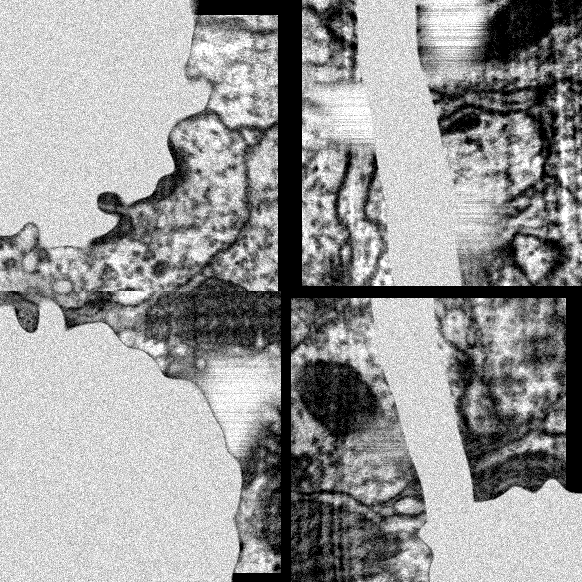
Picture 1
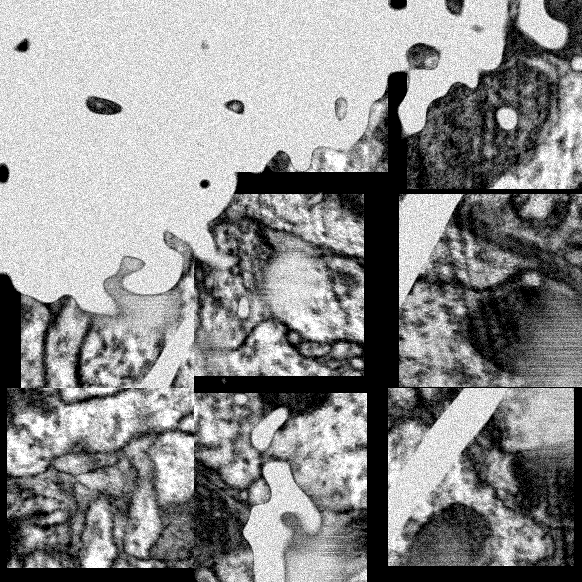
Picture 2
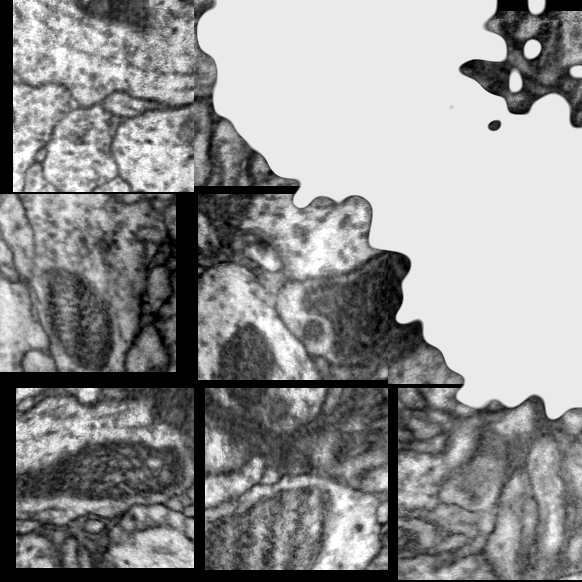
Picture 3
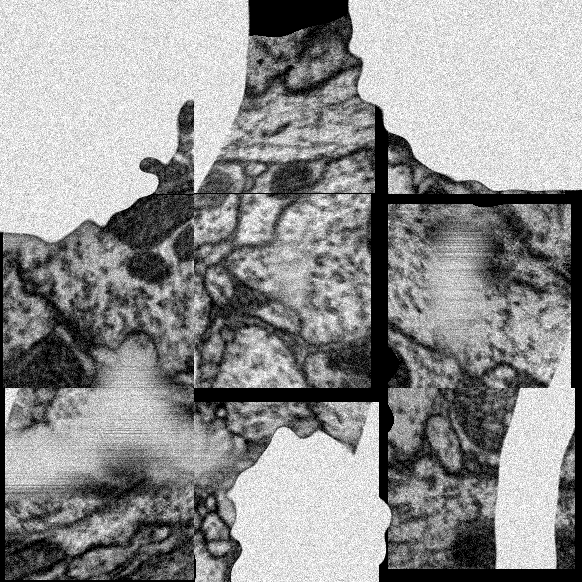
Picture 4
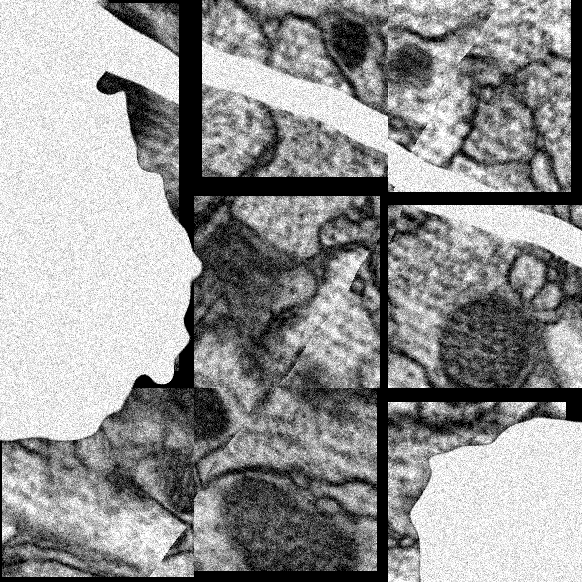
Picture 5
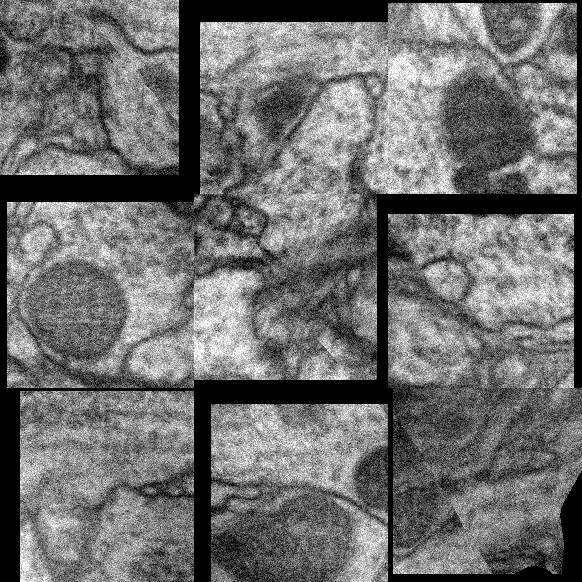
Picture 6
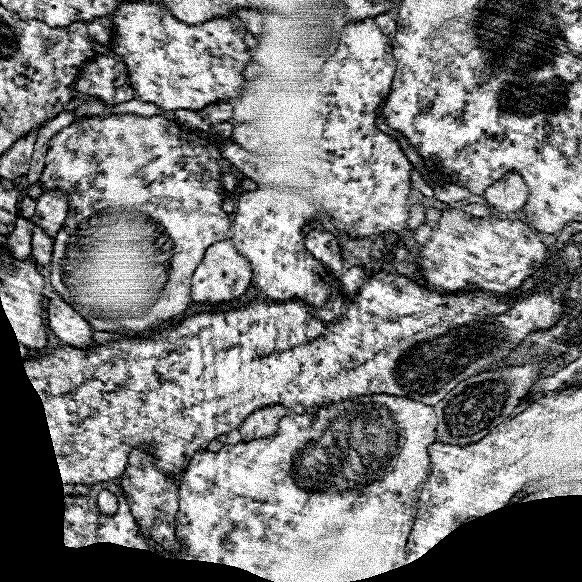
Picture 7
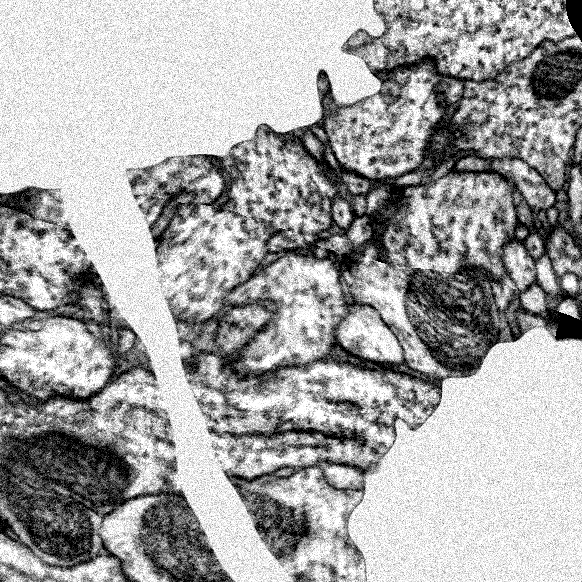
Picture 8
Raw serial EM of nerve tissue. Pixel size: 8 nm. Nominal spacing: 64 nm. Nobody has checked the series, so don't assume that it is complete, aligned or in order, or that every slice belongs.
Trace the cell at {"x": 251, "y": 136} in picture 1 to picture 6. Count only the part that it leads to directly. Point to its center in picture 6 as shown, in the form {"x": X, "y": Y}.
{"x": 375, "y": 84}

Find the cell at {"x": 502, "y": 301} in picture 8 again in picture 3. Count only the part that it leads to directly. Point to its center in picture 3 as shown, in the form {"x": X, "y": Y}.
{"x": 0, "y": 253}

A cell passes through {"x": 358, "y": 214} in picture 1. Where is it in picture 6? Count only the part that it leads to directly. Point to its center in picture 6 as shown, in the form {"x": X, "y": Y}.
{"x": 269, "y": 114}

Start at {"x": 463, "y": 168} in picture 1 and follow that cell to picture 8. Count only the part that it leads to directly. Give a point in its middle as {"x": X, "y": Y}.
{"x": 382, "y": 134}

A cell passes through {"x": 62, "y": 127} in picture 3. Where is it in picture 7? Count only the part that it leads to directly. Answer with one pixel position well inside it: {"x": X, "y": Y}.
{"x": 105, "y": 75}

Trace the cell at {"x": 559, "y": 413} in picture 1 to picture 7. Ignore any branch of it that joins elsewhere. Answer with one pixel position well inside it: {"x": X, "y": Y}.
{"x": 69, "y": 325}

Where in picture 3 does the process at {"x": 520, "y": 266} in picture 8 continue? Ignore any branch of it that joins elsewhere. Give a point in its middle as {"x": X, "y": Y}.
{"x": 16, "y": 228}

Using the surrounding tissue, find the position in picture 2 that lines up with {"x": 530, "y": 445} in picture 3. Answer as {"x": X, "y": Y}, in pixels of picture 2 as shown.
{"x": 128, "y": 430}

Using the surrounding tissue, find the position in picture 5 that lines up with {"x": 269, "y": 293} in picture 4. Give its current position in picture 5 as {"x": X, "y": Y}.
{"x": 343, "y": 216}

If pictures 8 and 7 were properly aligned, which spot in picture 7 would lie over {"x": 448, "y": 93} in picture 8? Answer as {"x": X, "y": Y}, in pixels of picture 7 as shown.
{"x": 98, "y": 31}

